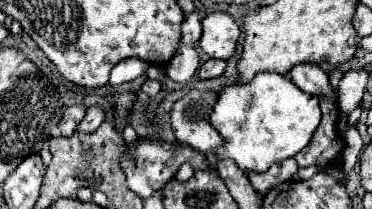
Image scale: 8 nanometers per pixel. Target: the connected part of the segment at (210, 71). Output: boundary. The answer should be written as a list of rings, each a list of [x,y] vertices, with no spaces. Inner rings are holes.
[[[208,60],[204,62],[200,68],[198,68],[198,76],[202,80],[208,80],[208,78],[218,78],[224,74],[224,68],[226,68],[226,62],[224,60]]]

